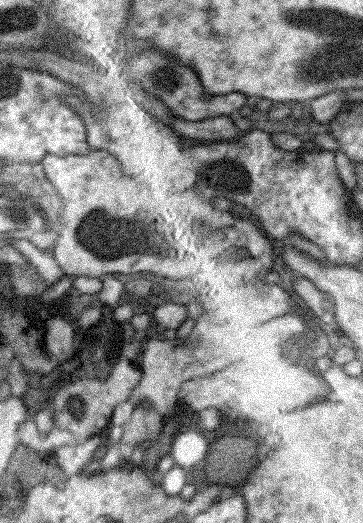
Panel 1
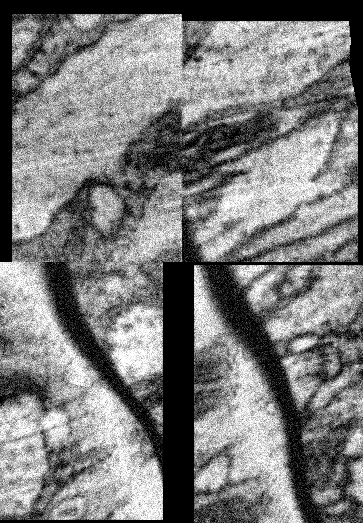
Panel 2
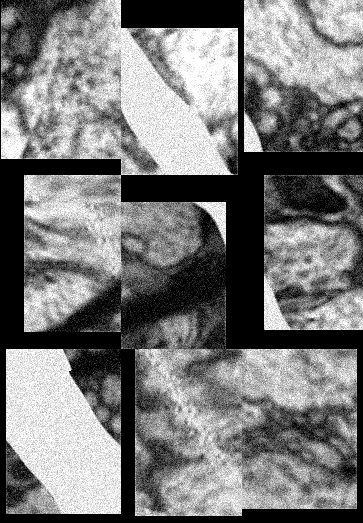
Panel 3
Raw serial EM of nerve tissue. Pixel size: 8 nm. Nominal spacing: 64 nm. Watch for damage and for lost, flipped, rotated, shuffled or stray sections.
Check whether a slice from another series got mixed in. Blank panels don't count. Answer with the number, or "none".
2

